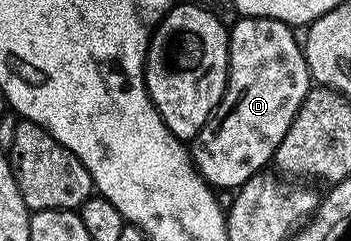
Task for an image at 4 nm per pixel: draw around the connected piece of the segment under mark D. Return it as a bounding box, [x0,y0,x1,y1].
[190,17,314,192]

